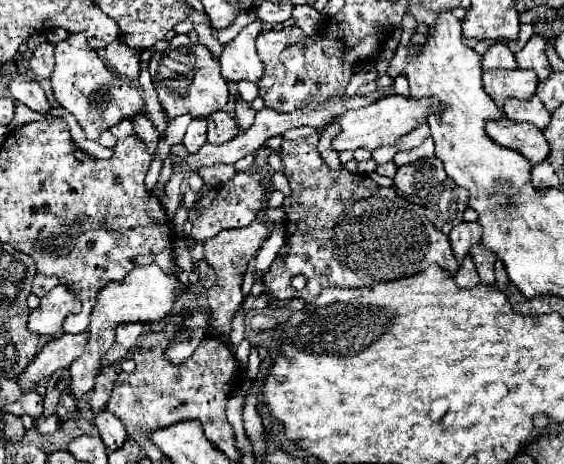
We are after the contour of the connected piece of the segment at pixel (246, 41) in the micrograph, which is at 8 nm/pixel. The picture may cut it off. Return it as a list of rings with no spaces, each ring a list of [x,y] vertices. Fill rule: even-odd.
[[[253,22],[245,26],[229,44],[223,46],[219,64],[225,80],[257,82],[261,78],[263,64],[255,48],[255,38],[259,32],[261,32],[261,22]]]

